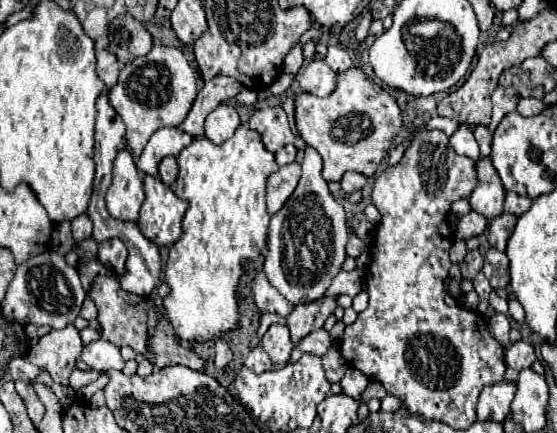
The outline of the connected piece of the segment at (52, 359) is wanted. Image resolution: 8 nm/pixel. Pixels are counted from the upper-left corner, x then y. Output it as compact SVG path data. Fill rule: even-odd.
M68 324L62 330L52 330L38 340L28 352L28 360L42 370L46 370L56 384L68 386L70 374L74 370L76 360L82 354L82 338L80 330L74 324Z

